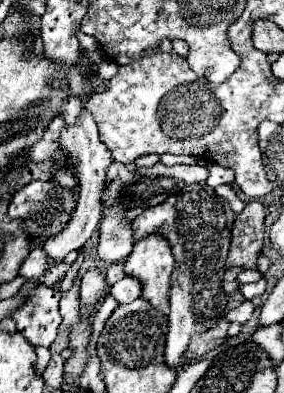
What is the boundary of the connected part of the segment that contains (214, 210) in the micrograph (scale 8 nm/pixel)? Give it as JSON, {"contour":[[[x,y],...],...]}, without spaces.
{"contour":[[[191,184],[169,196],[163,204],[147,208],[131,224],[133,238],[141,240],[151,234],[161,234],[173,250],[175,270],[171,274],[171,314],[169,314],[169,334],[165,346],[165,362],[173,368],[181,368],[185,346],[191,336],[209,330],[217,318],[225,312],[227,294],[223,290],[225,260],[231,242],[231,228],[235,222],[235,212],[225,198],[217,196],[213,188]]]}

